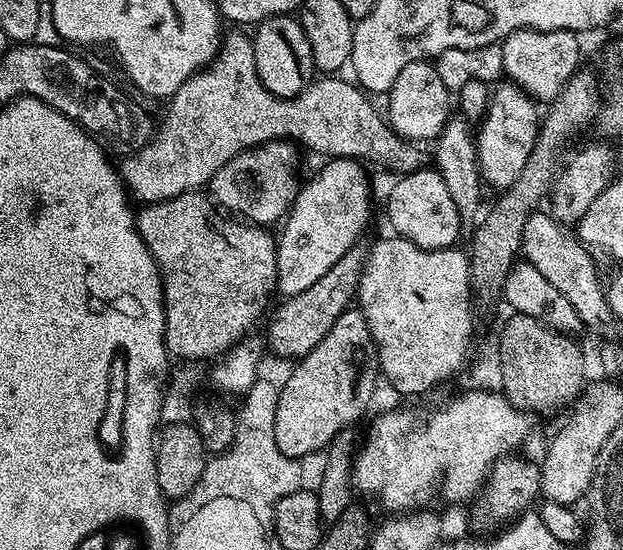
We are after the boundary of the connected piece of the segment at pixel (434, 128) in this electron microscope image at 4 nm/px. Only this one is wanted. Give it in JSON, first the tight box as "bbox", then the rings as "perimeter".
{"bbox":[387,60,451,142],"perimeter":[[[413,60],[399,74],[399,78],[395,80],[387,93],[388,123],[398,136],[410,142],[436,141],[451,117],[449,97],[451,97],[451,91],[444,85],[436,67],[424,60]]]}

